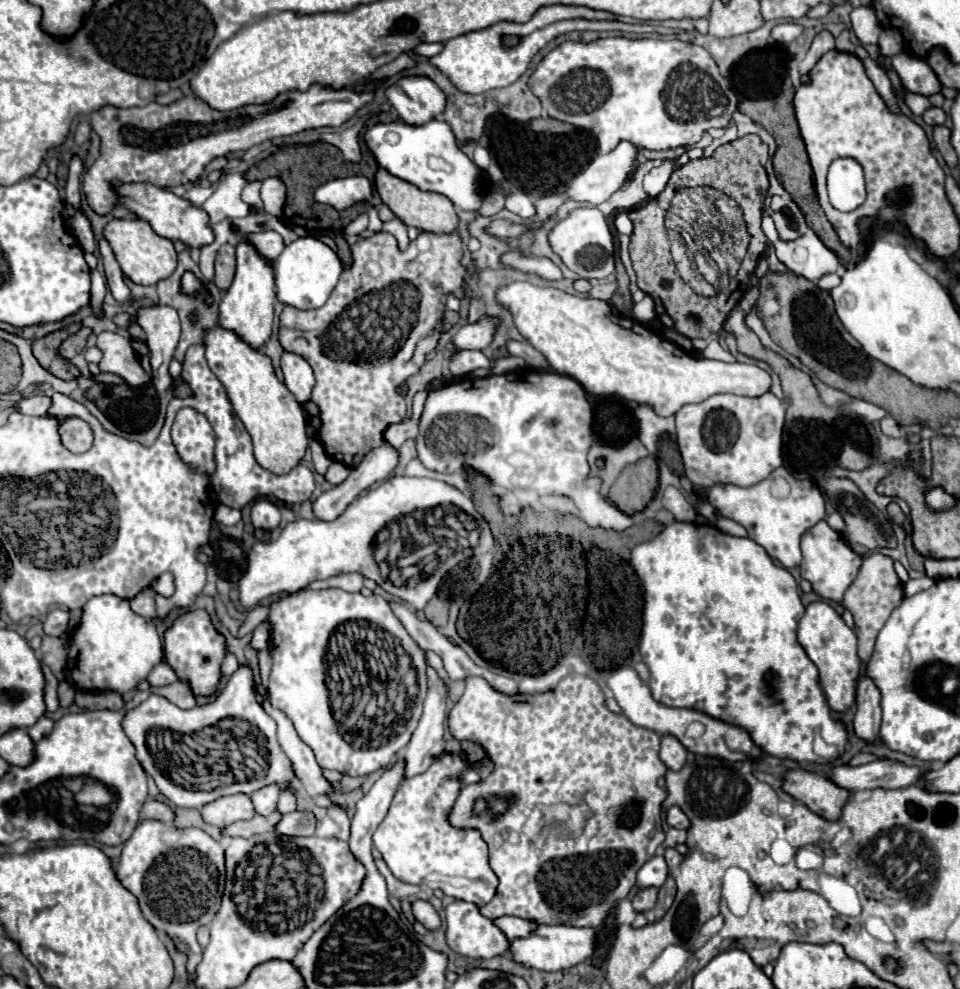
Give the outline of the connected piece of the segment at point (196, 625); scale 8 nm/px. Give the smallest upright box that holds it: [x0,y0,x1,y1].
[164,610,226,696]

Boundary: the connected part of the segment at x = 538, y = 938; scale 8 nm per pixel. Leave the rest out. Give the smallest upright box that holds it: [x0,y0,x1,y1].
[508,926,596,972]

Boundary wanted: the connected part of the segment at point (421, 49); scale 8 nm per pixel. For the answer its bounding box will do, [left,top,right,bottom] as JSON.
[412,42,442,58]

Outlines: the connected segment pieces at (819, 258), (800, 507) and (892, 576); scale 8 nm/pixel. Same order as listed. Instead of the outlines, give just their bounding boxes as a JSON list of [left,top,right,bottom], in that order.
[[762,208,840,280],[706,468,826,568],[842,552,904,662]]

